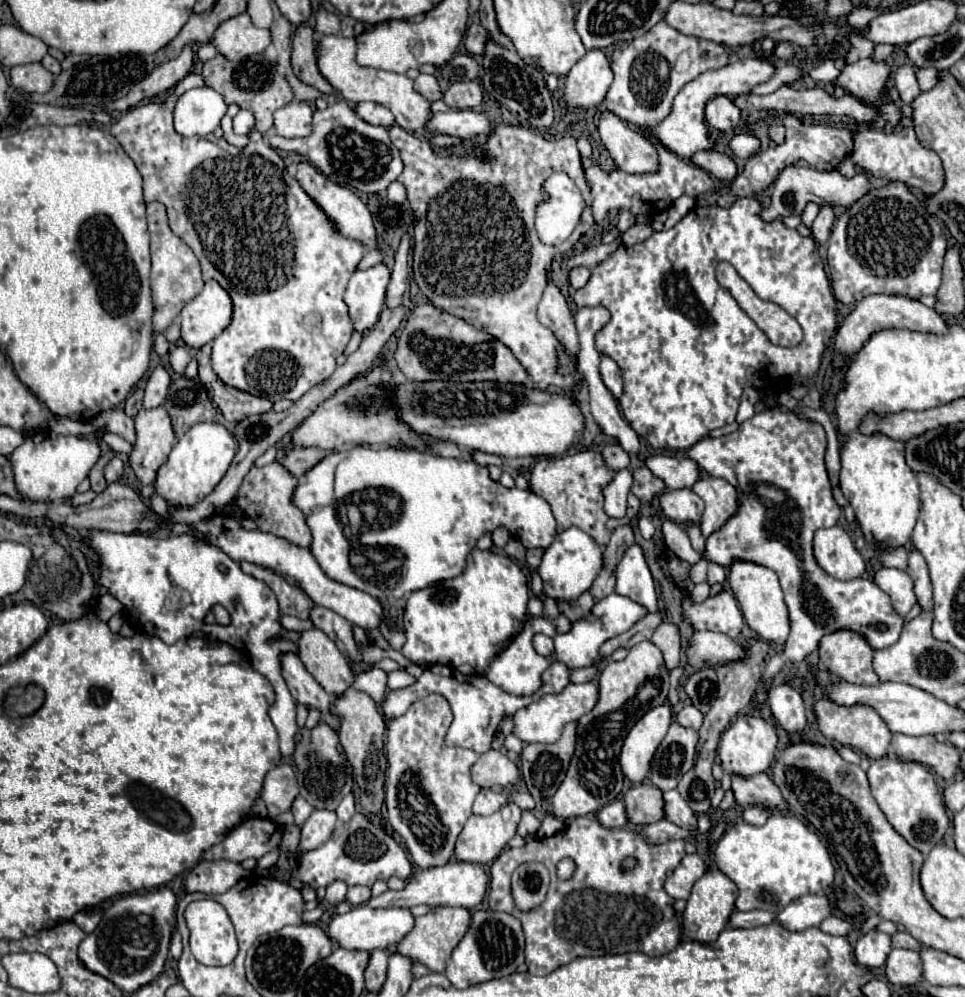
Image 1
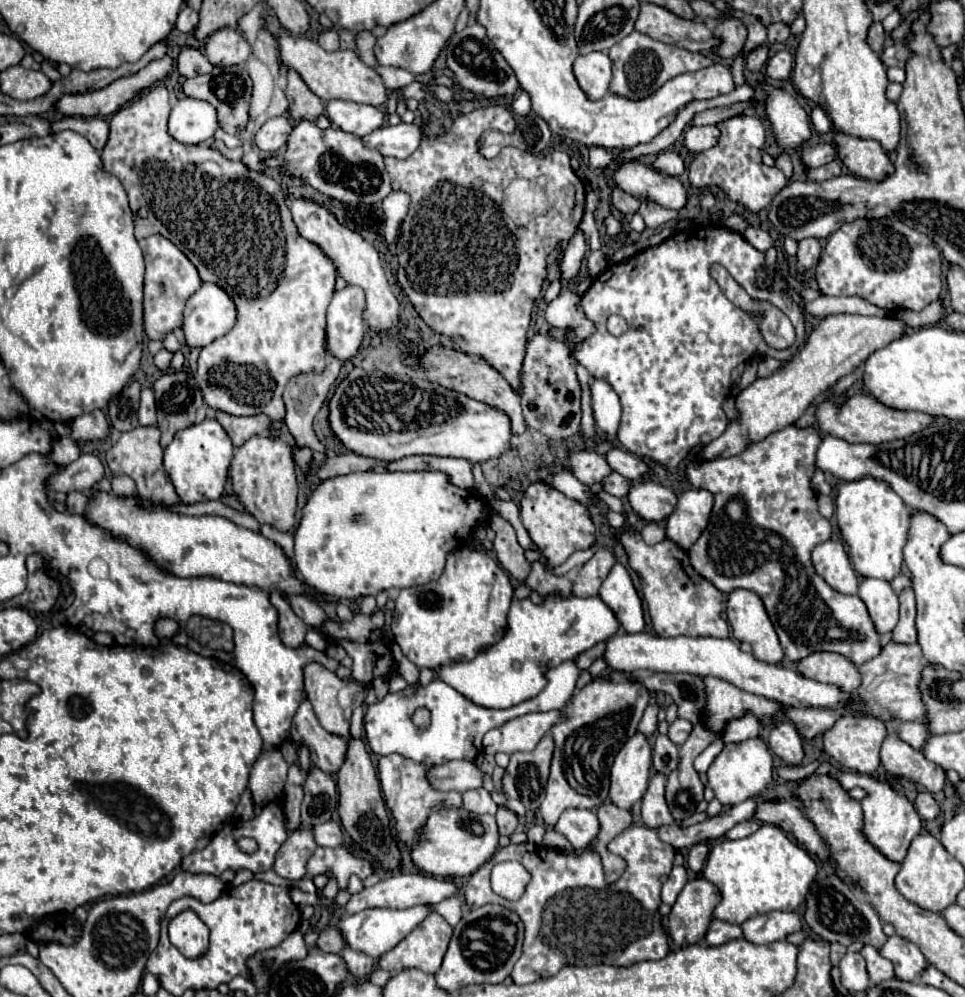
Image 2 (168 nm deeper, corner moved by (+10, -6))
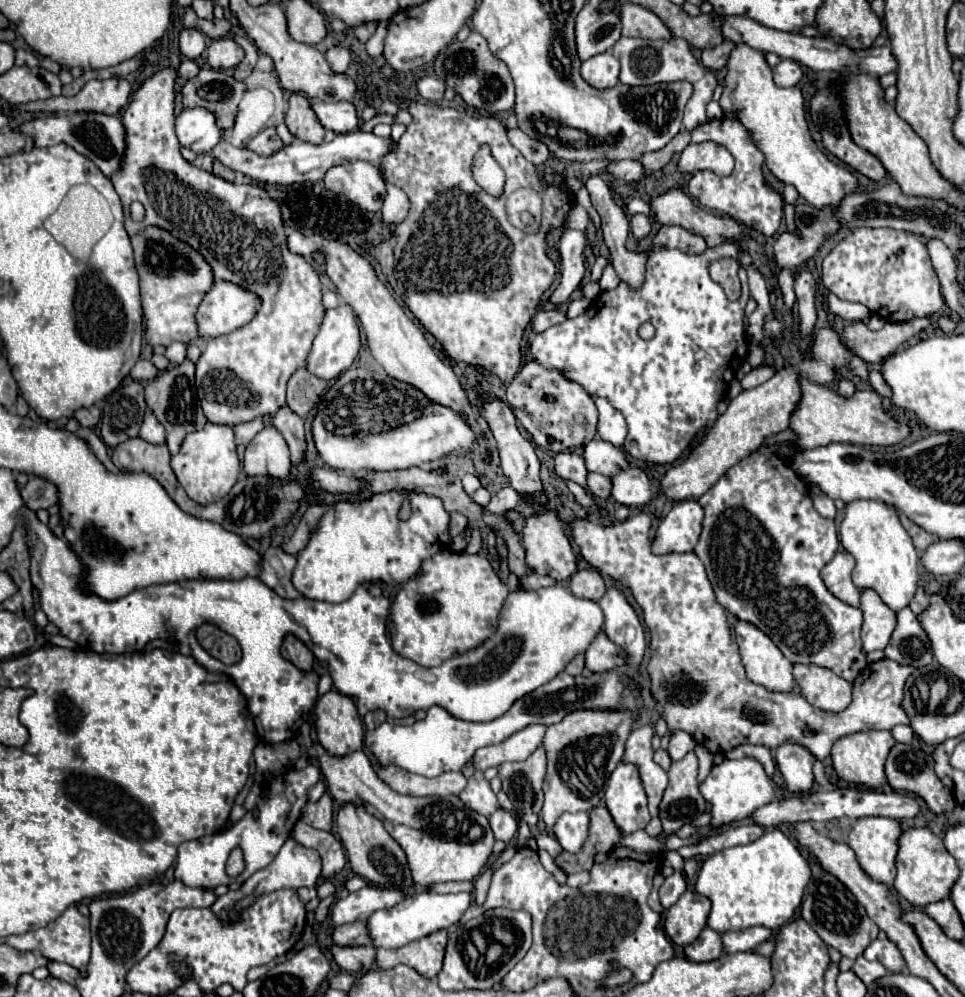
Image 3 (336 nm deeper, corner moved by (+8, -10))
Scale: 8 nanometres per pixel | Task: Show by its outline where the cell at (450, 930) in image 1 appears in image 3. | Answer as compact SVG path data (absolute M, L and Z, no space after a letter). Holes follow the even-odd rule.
M437 930L429 936L413 940L397 950L377 950L377 966L381 970L391 970L397 964L405 964L415 968L425 978L435 978L441 972L445 946L447 946L447 930Z

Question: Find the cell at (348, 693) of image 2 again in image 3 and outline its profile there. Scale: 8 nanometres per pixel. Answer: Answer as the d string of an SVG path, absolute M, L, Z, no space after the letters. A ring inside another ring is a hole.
M325 692L315 704L315 716L317 738L329 754L345 756L363 748L363 724L351 696Z

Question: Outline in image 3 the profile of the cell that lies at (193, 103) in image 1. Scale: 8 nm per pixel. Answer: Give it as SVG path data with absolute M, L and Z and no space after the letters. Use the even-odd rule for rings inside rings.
M185 108L177 116L175 132L181 146L193 150L195 154L211 152L221 140L215 116L207 108Z

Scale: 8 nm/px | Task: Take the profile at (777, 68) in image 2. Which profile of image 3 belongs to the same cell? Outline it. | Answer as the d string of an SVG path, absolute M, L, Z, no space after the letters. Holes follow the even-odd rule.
M781 60L775 68L773 68L773 78L775 78L775 84L785 88L785 86L797 86L797 82L801 80L803 72L801 72L801 66L799 62L795 60Z

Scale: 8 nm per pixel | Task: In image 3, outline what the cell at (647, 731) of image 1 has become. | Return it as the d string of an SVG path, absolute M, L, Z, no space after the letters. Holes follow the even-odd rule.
M619 762L609 778L605 792L607 808L623 834L645 828L649 822L647 794L641 784L639 768L631 762Z

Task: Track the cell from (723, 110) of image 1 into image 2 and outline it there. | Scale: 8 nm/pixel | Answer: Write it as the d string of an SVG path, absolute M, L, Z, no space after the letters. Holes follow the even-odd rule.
M693 126L687 128L683 144L691 154L705 152L707 148L713 148L719 140L719 128L717 126Z

